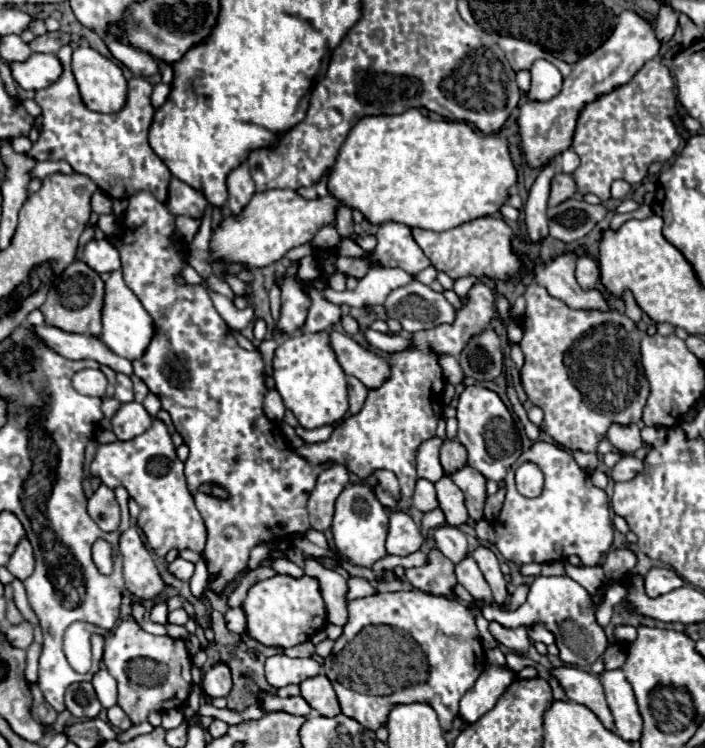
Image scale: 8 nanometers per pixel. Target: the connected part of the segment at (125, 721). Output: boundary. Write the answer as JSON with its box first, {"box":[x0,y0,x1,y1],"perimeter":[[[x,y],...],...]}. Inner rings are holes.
{"box":[108,706,132,730],"perimeter":[[[112,706],[112,708],[108,708],[108,722],[114,726],[114,728],[118,728],[118,730],[128,730],[130,726],[132,726],[132,722],[130,722],[130,718],[126,716],[126,712],[120,708],[120,706]]]}

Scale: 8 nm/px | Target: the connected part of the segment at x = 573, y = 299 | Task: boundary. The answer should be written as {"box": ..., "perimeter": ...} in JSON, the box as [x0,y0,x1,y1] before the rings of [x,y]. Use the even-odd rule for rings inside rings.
{"box":[532,254,608,310],"perimeter":[[[562,254],[546,264],[536,264],[532,268],[534,282],[544,286],[550,296],[562,300],[570,308],[588,308],[588,310],[608,310],[606,300],[598,290],[584,292],[574,278],[574,260],[568,254]]]}

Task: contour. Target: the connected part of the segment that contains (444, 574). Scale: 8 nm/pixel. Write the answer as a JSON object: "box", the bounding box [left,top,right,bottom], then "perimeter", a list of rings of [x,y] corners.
{"box":[406,550,456,596],"perimeter":[[[432,550],[430,562],[420,568],[408,568],[406,570],[406,580],[424,592],[436,594],[436,596],[452,596],[452,588],[456,584],[454,578],[454,564],[440,552]]]}

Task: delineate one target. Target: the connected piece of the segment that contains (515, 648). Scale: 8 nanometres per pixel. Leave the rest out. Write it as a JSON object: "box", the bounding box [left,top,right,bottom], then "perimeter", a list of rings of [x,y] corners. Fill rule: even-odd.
{"box":[488,622,530,654],"perimeter":[[[490,622],[488,626],[490,634],[500,642],[504,644],[508,650],[512,652],[518,652],[518,654],[526,654],[528,652],[528,646],[530,646],[530,638],[528,638],[527,627],[520,626],[520,628],[504,628],[500,626],[498,622]]]}

